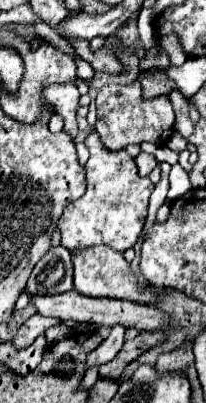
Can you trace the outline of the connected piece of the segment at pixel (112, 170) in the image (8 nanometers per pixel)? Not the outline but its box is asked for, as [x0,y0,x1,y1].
[58,132,154,252]

